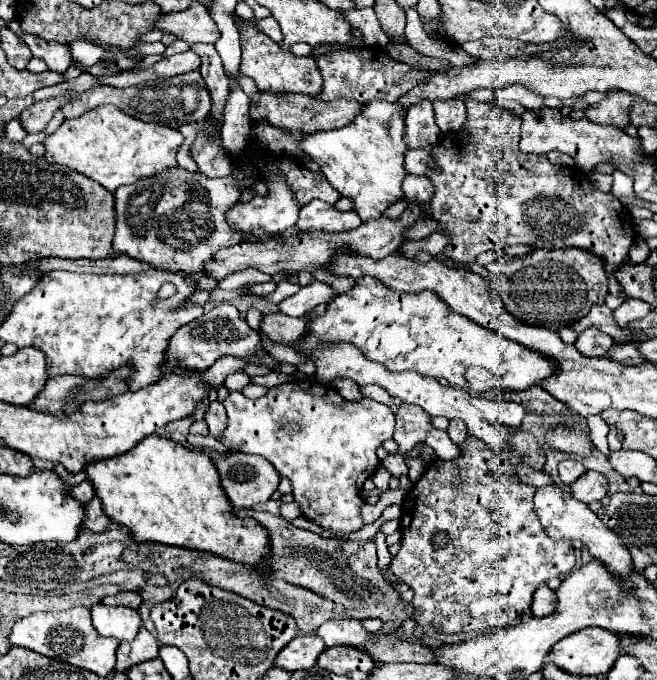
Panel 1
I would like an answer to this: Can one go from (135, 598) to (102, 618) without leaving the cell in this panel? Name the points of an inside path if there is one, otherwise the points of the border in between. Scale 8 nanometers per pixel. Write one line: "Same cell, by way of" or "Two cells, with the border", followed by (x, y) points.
Two cells, with the border (102, 602), (105, 605), (125, 606), (137, 610)

